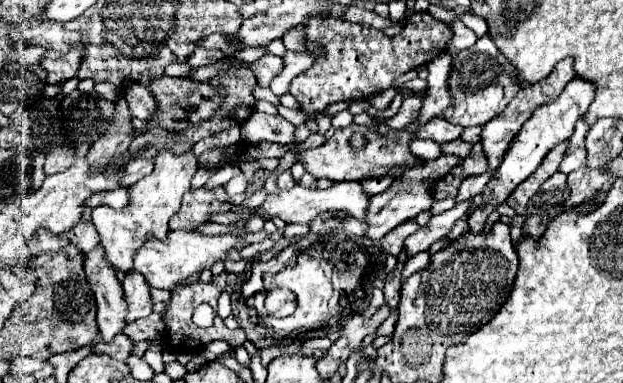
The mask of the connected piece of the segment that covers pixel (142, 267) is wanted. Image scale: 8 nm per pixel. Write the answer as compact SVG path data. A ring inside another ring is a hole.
M171 230L163 240L155 236L147 236L147 242L137 250L133 260L133 272L145 276L151 288L171 290L183 284L195 284L203 268L211 268L217 260L227 258L227 250L237 244L237 236L203 236L199 232L185 232L185 230Z

